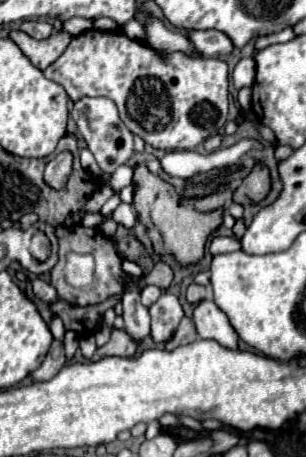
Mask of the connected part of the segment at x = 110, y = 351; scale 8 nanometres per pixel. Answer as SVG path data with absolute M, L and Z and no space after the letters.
M113 329L111 339L107 345L99 347L97 353L91 357L93 361L109 357L109 355L119 355L119 357L133 357L139 349L139 341L135 341L125 329Z

